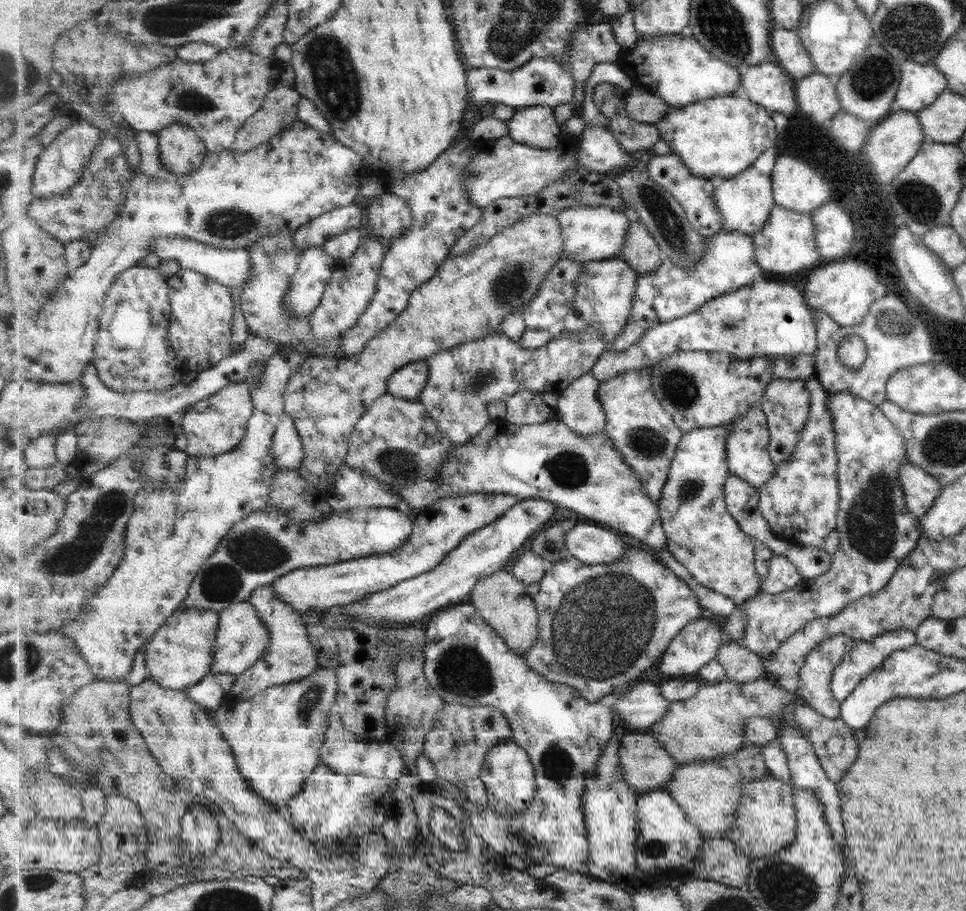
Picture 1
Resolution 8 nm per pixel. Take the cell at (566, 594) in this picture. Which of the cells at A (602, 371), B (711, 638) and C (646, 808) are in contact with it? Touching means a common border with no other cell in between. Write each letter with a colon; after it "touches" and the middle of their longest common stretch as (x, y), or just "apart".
A: apart
B: touches (681, 630)
C: apart

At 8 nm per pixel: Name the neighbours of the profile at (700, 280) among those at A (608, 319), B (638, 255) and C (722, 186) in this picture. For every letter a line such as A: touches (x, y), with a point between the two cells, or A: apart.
A: touches (631, 311)
B: touches (655, 270)
C: touches (739, 231)

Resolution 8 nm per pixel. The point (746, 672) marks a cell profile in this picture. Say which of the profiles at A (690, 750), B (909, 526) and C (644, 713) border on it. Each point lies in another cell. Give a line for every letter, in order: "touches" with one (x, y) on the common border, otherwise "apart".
A: touches (745, 682)
B: touches (752, 651)
C: apart

